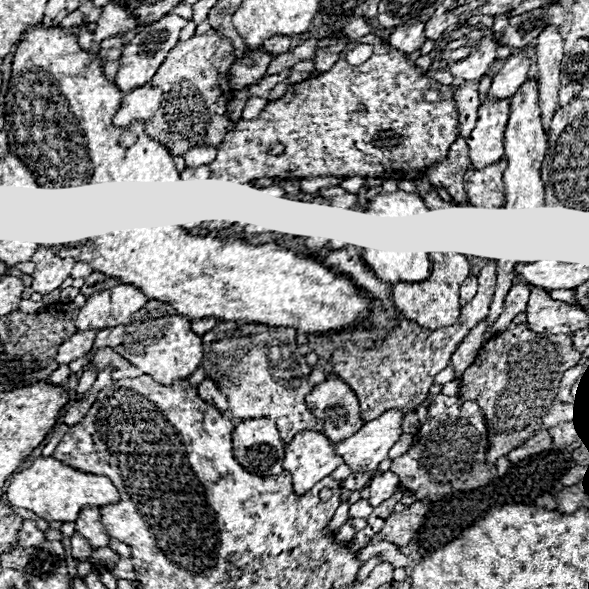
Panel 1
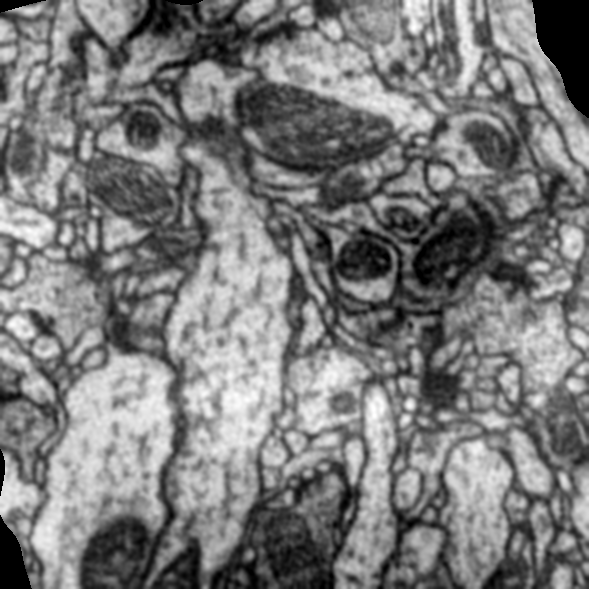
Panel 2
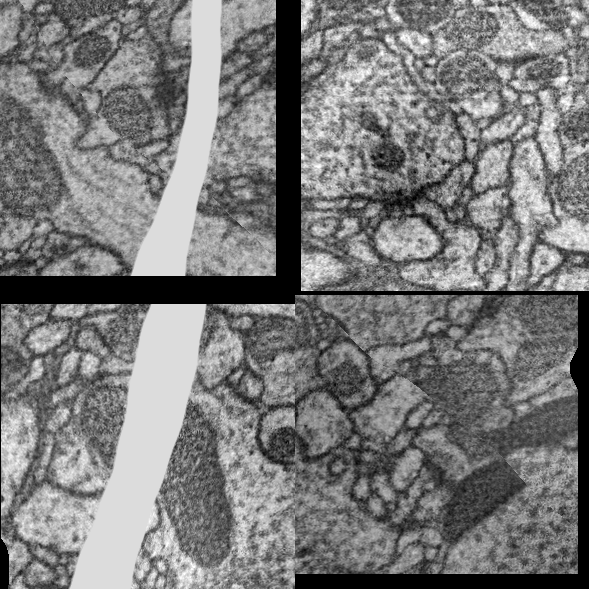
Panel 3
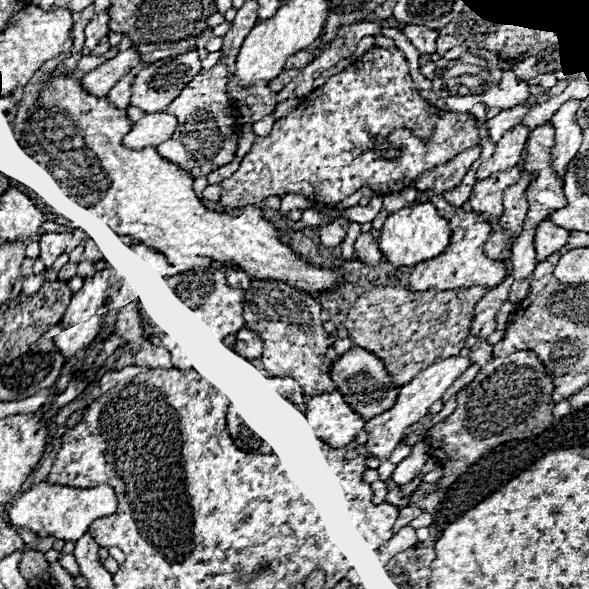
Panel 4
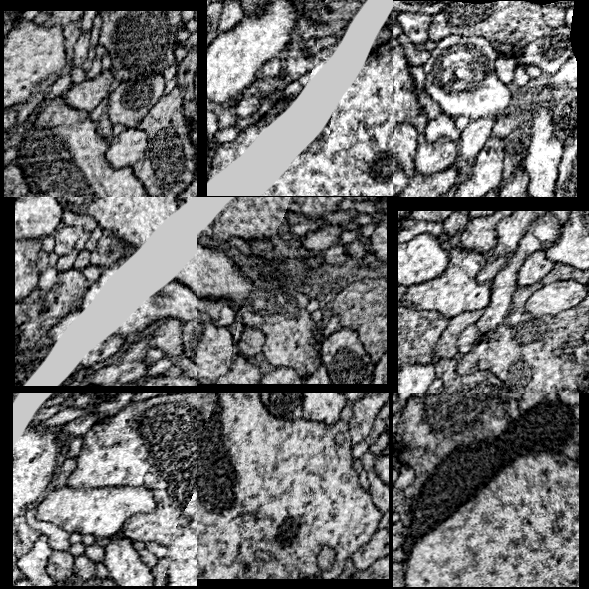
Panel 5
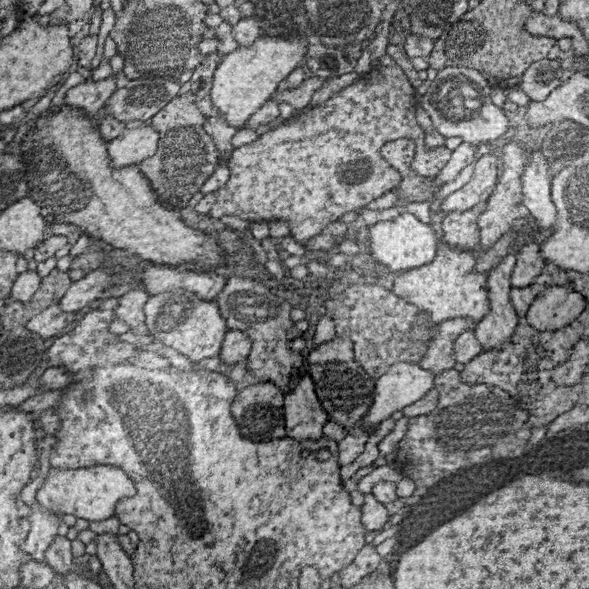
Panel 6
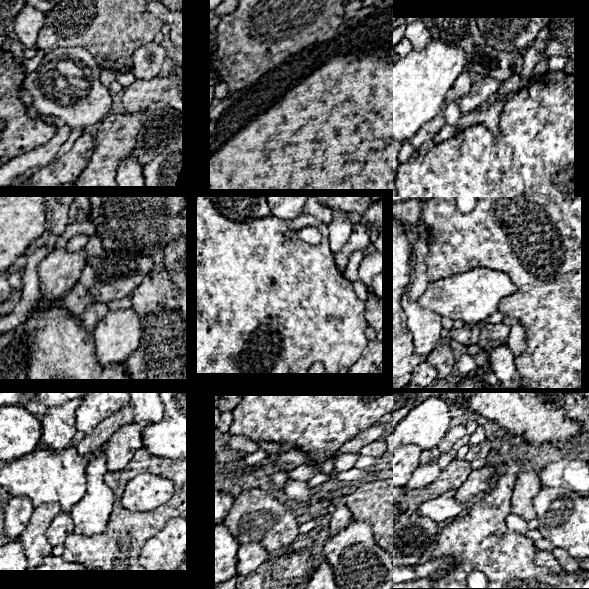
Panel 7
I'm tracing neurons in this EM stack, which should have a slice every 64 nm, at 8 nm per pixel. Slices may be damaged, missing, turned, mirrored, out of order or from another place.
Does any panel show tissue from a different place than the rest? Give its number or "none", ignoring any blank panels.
2

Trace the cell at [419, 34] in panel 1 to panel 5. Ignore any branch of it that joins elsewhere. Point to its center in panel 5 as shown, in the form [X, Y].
[416, 25]

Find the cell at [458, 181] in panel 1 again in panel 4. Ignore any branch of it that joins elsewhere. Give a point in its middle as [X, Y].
[442, 179]

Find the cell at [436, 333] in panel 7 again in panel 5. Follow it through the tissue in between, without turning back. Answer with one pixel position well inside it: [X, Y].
[34, 565]

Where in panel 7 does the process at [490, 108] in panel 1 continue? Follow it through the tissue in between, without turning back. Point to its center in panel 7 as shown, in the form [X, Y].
[67, 168]

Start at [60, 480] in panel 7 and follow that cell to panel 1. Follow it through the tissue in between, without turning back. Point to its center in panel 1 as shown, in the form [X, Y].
[439, 300]

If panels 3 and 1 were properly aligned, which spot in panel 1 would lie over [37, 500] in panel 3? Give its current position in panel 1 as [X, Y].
[36, 474]

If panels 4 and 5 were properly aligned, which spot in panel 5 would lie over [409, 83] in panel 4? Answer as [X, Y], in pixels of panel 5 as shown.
[403, 76]

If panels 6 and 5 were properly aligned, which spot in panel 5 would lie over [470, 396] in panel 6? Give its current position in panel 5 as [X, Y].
[468, 383]

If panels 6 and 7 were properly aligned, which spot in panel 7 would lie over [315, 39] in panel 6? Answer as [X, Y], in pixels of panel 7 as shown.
[481, 39]

